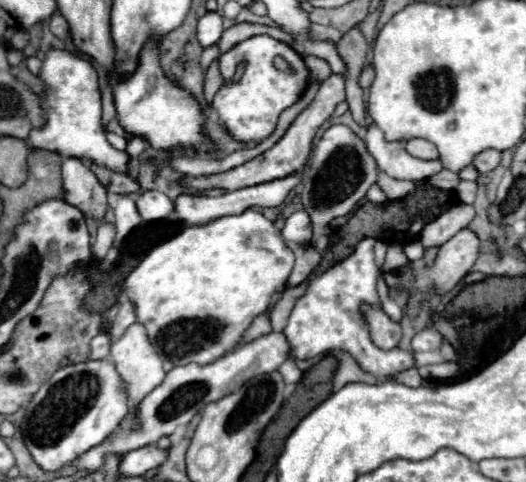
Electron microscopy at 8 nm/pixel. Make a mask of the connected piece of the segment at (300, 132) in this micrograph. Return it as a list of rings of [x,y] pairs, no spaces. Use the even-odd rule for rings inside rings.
[[[332,73],[328,79],[324,79],[320,83],[320,89],[316,93],[316,97],[312,99],[312,103],[294,119],[294,123],[288,127],[288,131],[284,133],[284,137],[266,153],[258,155],[252,161],[246,161],[240,167],[234,167],[226,173],[218,173],[218,175],[202,175],[202,177],[182,177],[180,185],[194,189],[198,193],[204,193],[208,189],[224,189],[224,191],[236,191],[242,187],[250,187],[250,185],[258,185],[258,183],[266,183],[266,181],[274,181],[280,177],[286,177],[294,171],[300,171],[300,167],[304,167],[304,163],[308,161],[308,155],[312,151],[312,139],[316,137],[318,129],[324,125],[324,121],[334,113],[336,105],[340,101],[344,101],[344,75],[336,75]]]

